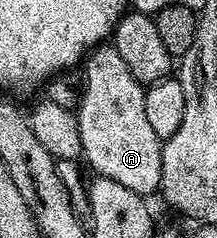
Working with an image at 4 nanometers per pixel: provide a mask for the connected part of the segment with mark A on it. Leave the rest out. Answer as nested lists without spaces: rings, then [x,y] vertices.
[[[103,43],[90,50],[86,65],[77,108],[85,161],[96,169],[98,176],[113,179],[113,183],[121,183],[121,187],[129,187],[129,191],[154,194],[161,179],[163,146],[145,116],[144,86],[133,79],[114,44]]]

